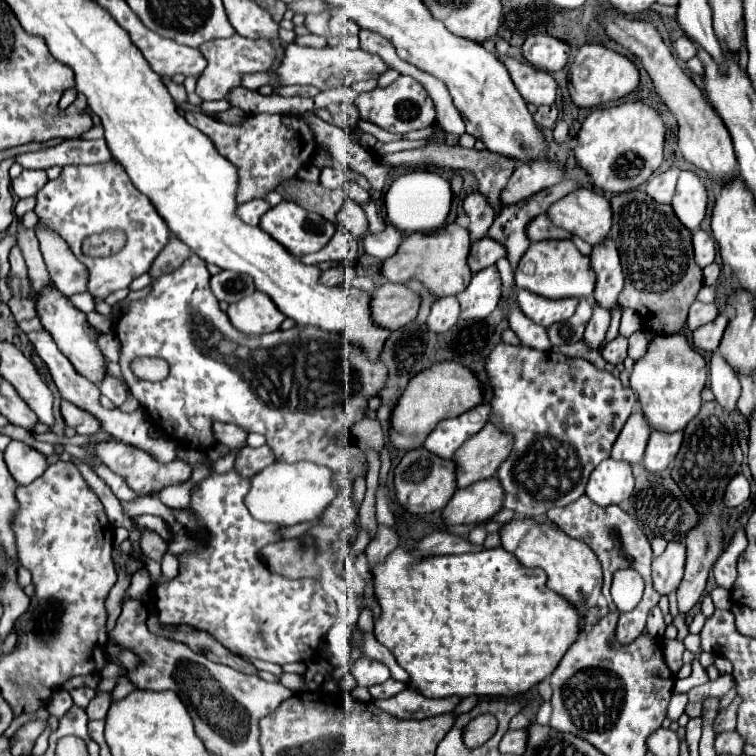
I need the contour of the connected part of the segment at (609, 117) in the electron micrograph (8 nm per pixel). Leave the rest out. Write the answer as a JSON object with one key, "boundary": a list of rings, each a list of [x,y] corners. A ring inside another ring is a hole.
{"boundary":[[[622,102],[594,110],[576,134],[574,158],[604,192],[620,194],[636,190],[662,164],[664,122],[660,114],[642,102]]]}

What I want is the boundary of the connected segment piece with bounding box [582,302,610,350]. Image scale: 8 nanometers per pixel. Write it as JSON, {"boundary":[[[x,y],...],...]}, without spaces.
{"boundary":[[[592,302],[592,308],[594,308],[594,316],[592,320],[588,322],[586,326],[586,332],[584,332],[584,344],[590,348],[590,350],[600,350],[604,338],[606,338],[606,332],[608,332],[608,326],[610,326],[610,312],[596,306]]]}

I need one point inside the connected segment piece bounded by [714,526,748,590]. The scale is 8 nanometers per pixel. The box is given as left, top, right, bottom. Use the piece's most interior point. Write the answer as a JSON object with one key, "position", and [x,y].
{"position":[725,568]}

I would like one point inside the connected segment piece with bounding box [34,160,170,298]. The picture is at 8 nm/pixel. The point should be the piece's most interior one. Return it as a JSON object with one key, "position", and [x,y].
{"position":[84,199]}

